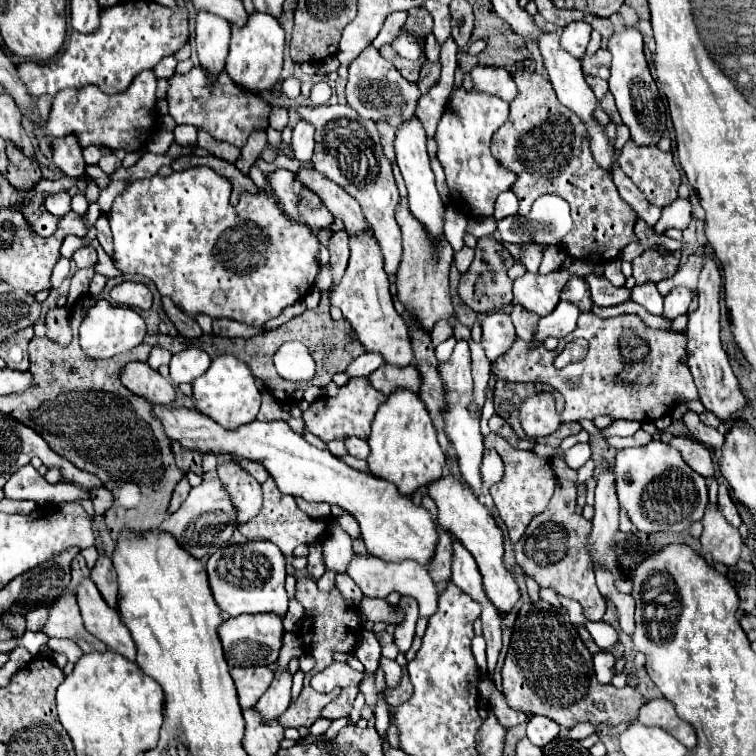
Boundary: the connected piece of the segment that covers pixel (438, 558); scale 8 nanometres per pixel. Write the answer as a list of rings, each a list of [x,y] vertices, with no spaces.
[[[441,530],[435,558],[429,564],[429,574],[435,582],[449,582],[451,580],[451,560],[453,560],[451,536]]]

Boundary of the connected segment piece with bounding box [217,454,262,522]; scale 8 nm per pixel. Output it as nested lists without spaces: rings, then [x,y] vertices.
[[[221,454],[217,474],[237,508],[237,522],[251,520],[262,507],[261,484],[255,482],[251,474],[245,474],[245,470],[239,468],[239,462],[229,454]]]

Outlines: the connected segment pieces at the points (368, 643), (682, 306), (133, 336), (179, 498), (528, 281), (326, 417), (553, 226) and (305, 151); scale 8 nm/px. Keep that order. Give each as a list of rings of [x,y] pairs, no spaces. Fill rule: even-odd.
[[[367,630],[361,632],[355,654],[361,660],[361,664],[365,666],[365,676],[375,676],[377,662],[381,658],[381,644],[373,632],[367,632]]]
[[[675,286],[667,296],[665,296],[665,310],[663,310],[663,316],[673,320],[681,314],[687,314],[687,308],[689,304],[693,302],[693,290],[685,288],[685,286]]]
[[[99,300],[95,306],[89,308],[89,312],[87,312],[87,316],[79,328],[79,334],[81,334],[79,344],[87,356],[91,356],[91,358],[113,358],[115,354],[131,350],[143,342],[145,322],[133,308],[113,306],[107,300]],[[113,326],[117,326],[117,328],[113,328]]]
[[[183,478],[183,480],[175,486],[175,492],[173,492],[173,498],[171,498],[171,504],[169,504],[169,514],[177,512],[177,508],[181,506],[181,502],[189,496],[189,490],[191,490],[191,486],[189,486],[187,478]]]
[[[575,260],[575,264],[567,272],[555,270],[545,276],[527,272],[523,278],[517,278],[513,282],[515,304],[519,304],[539,316],[547,316],[555,310],[555,306],[559,302],[559,294],[561,294],[563,286],[567,284],[569,276],[571,274],[587,276],[591,272],[593,272],[593,266],[589,262],[579,262],[579,260]]]
[[[351,378],[349,384],[339,390],[337,396],[321,396],[315,402],[311,402],[309,410],[303,412],[303,420],[305,420],[307,430],[311,434],[315,434],[317,438],[321,438],[323,442],[331,442],[337,438],[345,440],[351,436],[367,440],[369,432],[371,432],[373,416],[375,416],[377,408],[385,402],[385,398],[387,396],[383,392],[375,390],[367,378]]]
[[[541,196],[541,204],[527,216],[515,214],[497,222],[497,230],[505,242],[515,244],[553,244],[563,246],[563,238],[571,232],[573,218],[567,202],[559,196]]]
[[[299,120],[297,126],[293,128],[293,152],[295,158],[299,162],[309,162],[313,156],[313,134],[315,134],[315,126],[311,126],[311,122],[303,122]]]

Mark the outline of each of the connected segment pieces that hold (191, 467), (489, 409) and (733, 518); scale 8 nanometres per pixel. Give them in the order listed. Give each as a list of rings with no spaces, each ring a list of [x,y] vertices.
[[[173,442],[173,452],[179,468],[203,476],[203,454],[199,454],[197,450],[183,450],[179,442]]]
[[[489,385],[486,387],[486,400],[482,408],[482,417],[481,417],[481,432],[483,436],[487,436],[491,430],[489,430],[488,420],[495,413],[494,408],[494,389]]]
[[[725,484],[719,486],[719,504],[717,504],[717,506],[719,506],[719,512],[725,516],[725,520],[727,520],[731,526],[735,526],[735,528],[741,526],[739,512],[737,512],[737,508],[735,508],[735,504],[733,504],[733,500],[731,500],[729,490],[727,490]]]

